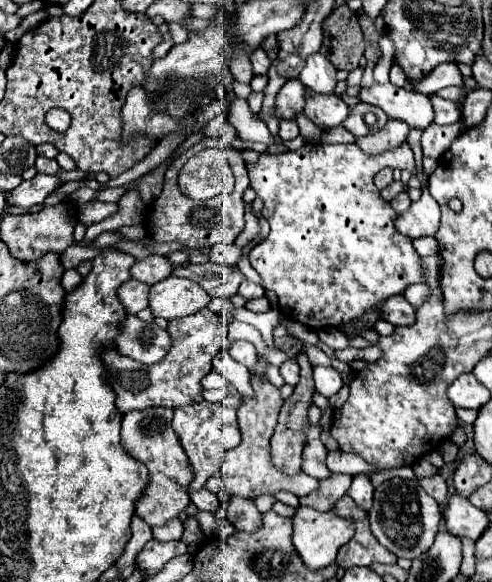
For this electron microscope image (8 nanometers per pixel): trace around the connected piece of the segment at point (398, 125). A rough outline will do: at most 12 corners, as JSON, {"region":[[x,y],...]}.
{"region":[[389,119],[381,131],[357,137],[363,153],[377,155],[409,135],[403,121]]}

